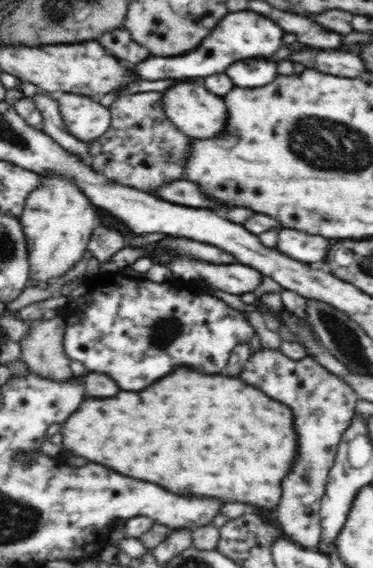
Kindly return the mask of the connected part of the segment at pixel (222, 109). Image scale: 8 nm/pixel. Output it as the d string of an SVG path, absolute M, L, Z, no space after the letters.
M200 81L182 82L163 92L161 104L167 119L192 139L211 139L225 131L227 104L223 98L210 93Z

